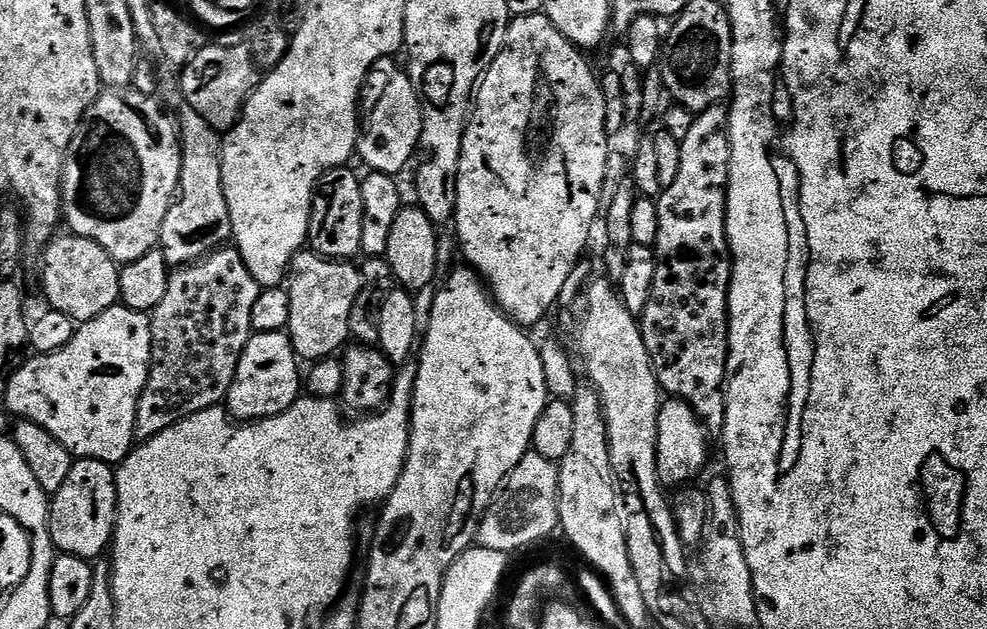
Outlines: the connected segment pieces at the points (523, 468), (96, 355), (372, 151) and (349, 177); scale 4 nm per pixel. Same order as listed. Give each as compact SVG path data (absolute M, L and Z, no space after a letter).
M535 450L529 451L511 472L500 497L489 506L479 526L477 545L498 550L504 555L530 546L546 537L560 525L560 469L551 461L544 461Z
M117 306L110 310L106 310L102 314L98 314L98 318L83 321L83 323L77 327L74 338L70 338L70 342L66 346L62 346L62 350L36 354L31 358L25 359L24 363L21 364L20 369L13 374L10 378L10 382L6 386L6 406L13 417L22 420L32 420L38 426L50 430L50 434L54 434L54 438L58 438L58 442L62 442L62 446L66 446L66 450L72 453L73 457L81 460L101 460L103 464L118 466L130 455L130 453L132 453L134 441L136 440L136 415L138 414L138 402L140 401L141 394L144 393L144 387L148 381L148 369L151 367L151 319L149 319L143 312L135 312L129 308Z
M392 58L379 60L364 80L364 87L358 105L360 121L360 138L358 141L359 159L364 159L367 166L373 172L385 172L387 176L396 176L412 160L412 155L420 148L420 135L422 134L422 122L424 111L420 105L420 99L416 93L416 87L412 84L412 78L403 67L396 65Z
M351 167L332 168L316 184L316 194L312 197L312 213L310 214L310 226L308 227L307 247L324 256L328 260L347 260L351 261L352 256L361 255L362 246L362 186L361 177L355 176L351 172Z

